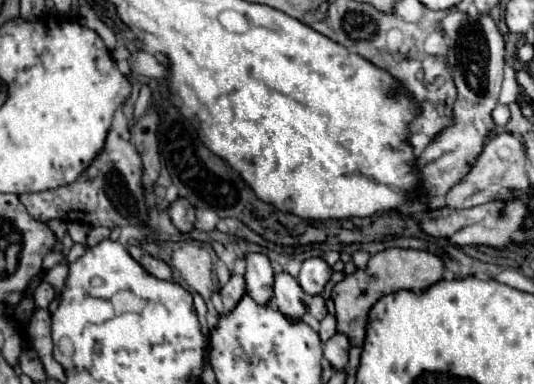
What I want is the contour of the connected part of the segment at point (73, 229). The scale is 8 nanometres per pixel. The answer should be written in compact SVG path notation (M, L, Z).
M69 223L69 235L75 243L83 243L85 245L85 239L87 239L87 227L81 225L81 223Z

